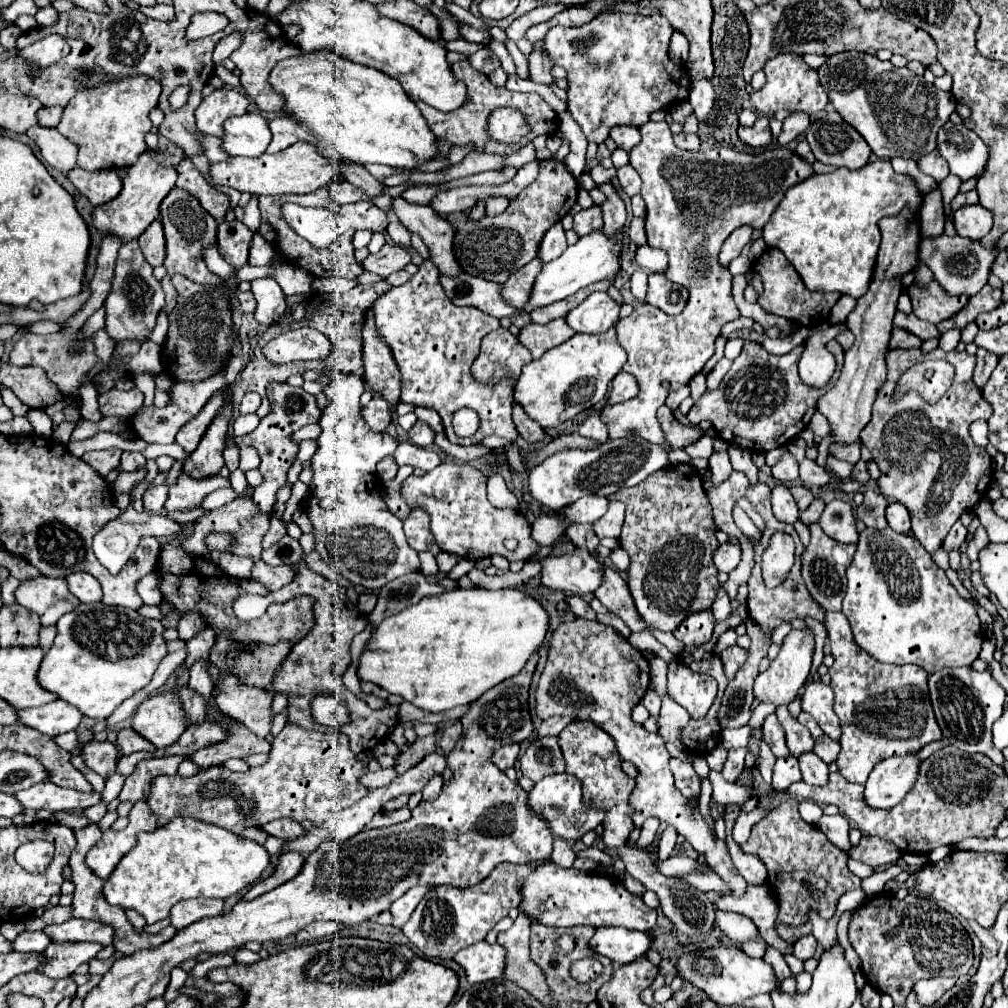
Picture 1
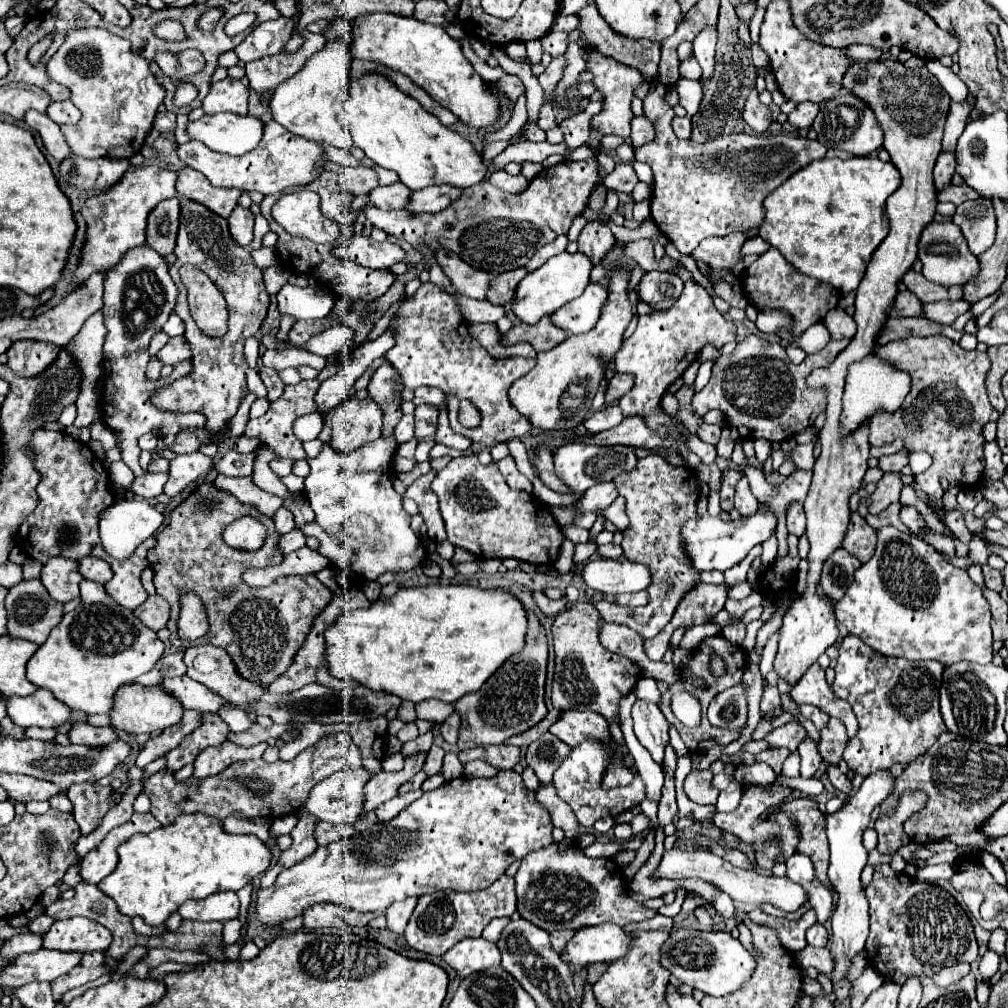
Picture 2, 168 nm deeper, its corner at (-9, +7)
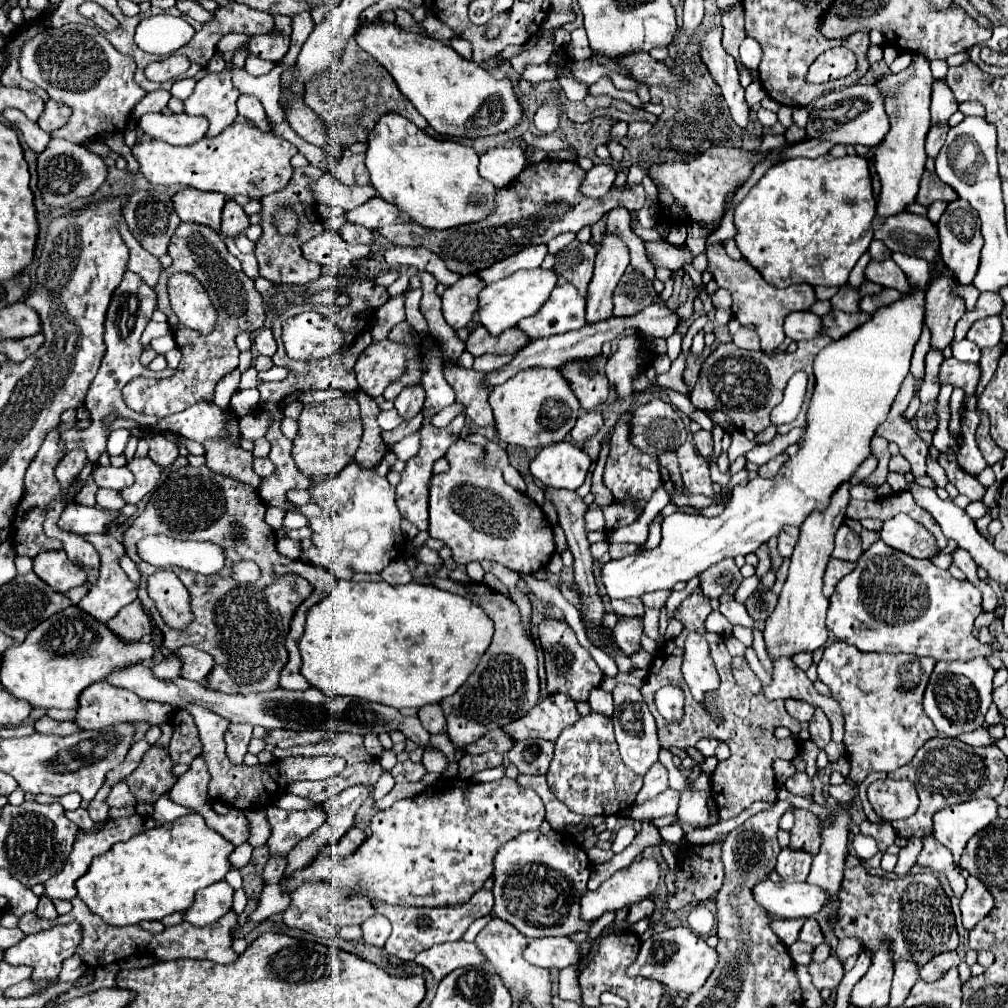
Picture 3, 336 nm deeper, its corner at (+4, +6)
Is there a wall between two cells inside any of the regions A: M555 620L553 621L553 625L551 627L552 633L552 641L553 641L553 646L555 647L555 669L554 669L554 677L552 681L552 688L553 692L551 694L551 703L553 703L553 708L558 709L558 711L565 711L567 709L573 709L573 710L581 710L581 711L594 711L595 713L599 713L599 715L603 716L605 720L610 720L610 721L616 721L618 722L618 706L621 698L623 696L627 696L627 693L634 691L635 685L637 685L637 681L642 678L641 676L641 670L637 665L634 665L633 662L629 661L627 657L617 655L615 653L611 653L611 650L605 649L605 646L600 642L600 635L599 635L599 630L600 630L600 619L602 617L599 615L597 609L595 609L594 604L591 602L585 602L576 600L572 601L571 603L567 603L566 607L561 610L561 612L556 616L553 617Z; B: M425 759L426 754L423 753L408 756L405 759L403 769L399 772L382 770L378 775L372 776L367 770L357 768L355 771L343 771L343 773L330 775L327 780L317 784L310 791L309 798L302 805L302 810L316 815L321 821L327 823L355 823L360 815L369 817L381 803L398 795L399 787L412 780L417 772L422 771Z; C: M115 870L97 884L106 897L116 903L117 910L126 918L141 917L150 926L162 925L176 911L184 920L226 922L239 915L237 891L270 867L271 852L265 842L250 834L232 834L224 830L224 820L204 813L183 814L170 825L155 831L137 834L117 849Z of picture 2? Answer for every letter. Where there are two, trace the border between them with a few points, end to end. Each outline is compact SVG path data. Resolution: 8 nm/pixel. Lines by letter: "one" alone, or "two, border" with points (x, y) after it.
A: one
B: two, border (371, 775), (363, 787), (360, 814)
C: two, border (236, 891), (218, 890), (205, 898), (189, 899), (178, 911)

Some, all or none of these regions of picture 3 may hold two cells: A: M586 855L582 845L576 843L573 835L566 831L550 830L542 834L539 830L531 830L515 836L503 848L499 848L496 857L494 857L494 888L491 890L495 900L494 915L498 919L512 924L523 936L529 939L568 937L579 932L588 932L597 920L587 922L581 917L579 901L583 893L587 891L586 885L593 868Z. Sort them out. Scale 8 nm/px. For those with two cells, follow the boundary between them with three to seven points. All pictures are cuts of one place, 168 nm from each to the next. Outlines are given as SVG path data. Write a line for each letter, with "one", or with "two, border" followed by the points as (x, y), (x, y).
A: one

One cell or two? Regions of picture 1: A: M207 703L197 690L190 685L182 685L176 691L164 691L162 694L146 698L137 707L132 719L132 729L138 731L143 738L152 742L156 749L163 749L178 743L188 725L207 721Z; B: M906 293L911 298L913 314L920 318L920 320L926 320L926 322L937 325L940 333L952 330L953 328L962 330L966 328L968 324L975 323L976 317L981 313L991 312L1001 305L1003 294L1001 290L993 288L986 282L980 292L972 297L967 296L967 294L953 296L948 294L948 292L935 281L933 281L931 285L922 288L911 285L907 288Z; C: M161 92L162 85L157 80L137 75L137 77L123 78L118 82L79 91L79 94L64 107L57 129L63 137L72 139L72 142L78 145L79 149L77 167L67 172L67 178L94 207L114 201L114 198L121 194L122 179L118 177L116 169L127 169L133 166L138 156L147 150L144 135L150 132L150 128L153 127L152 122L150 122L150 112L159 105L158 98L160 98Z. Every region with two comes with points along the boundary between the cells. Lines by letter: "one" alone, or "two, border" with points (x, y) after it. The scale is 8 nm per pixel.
A: two, border (176, 691), (181, 706), (191, 724)
B: two, border (971, 297), (955, 314), (937, 325)
C: two, border (77, 167), (88, 170), (115, 169)

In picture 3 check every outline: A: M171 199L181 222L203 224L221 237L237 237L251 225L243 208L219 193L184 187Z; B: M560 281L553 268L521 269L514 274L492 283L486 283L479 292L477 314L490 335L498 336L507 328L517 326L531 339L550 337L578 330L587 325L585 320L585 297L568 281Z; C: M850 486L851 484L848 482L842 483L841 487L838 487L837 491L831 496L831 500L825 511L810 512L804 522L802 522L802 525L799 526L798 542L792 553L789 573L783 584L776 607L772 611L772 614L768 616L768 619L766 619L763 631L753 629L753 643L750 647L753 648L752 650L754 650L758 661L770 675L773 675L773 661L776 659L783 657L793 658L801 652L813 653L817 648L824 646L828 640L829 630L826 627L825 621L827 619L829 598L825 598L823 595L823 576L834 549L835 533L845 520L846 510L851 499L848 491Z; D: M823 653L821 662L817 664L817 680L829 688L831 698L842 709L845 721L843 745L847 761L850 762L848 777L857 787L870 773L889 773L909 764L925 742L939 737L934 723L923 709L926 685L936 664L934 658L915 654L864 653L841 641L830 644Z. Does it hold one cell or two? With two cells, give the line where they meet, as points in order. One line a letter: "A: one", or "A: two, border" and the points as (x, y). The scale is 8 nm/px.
A: two, border (225, 199), (220, 214), (221, 232)
B: two, border (557, 286), (549, 293), (549, 297), (538, 311), (533, 315), (523, 318), (517, 325)
C: two, border (762, 631), (765, 652), (772, 661)
D: one

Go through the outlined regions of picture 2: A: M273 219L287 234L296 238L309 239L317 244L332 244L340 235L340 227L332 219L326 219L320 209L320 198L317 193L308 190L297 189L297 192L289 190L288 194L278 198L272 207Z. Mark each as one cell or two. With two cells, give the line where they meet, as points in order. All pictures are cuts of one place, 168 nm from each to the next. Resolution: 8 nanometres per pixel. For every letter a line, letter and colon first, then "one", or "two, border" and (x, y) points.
A: one

